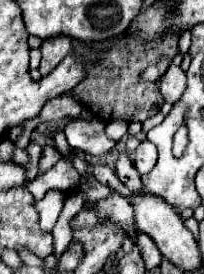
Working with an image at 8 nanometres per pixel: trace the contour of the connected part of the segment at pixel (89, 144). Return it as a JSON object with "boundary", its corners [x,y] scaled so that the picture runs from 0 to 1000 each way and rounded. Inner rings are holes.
{"boundary":[[[490,431],[343,438],[333,460],[314,467],[314,489],[353,540],[382,540],[451,569],[500,569],[569,533],[569,518],[520,496],[510,467],[520,453]]]}

